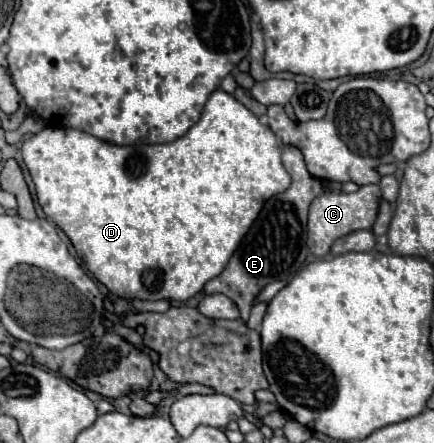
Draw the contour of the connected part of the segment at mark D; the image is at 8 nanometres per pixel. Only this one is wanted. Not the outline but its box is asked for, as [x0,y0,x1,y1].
[23,89,291,301]

